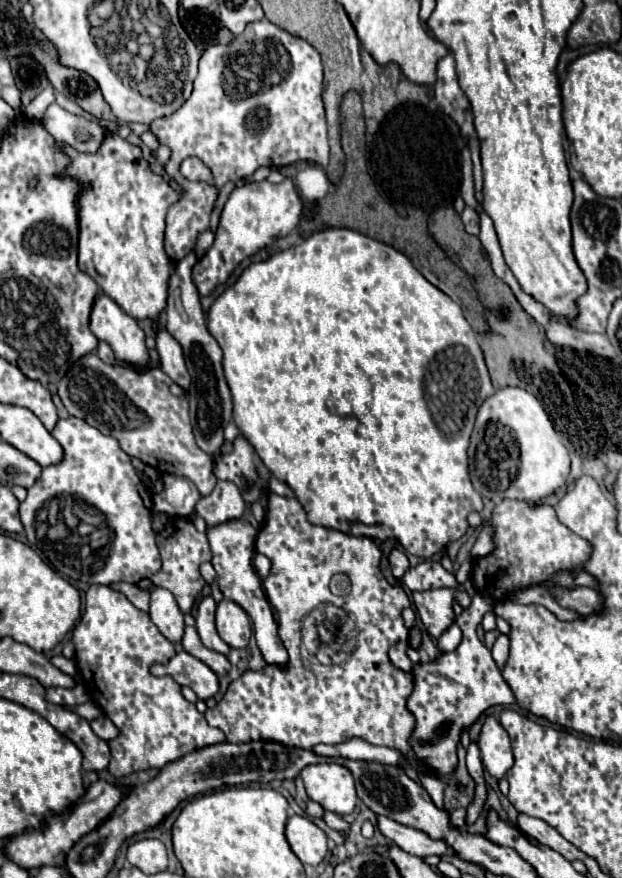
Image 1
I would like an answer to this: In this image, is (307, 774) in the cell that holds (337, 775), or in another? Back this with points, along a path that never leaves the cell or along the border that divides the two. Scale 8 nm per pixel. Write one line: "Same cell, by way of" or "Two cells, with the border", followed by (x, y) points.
Same cell, by way of (327, 786)

